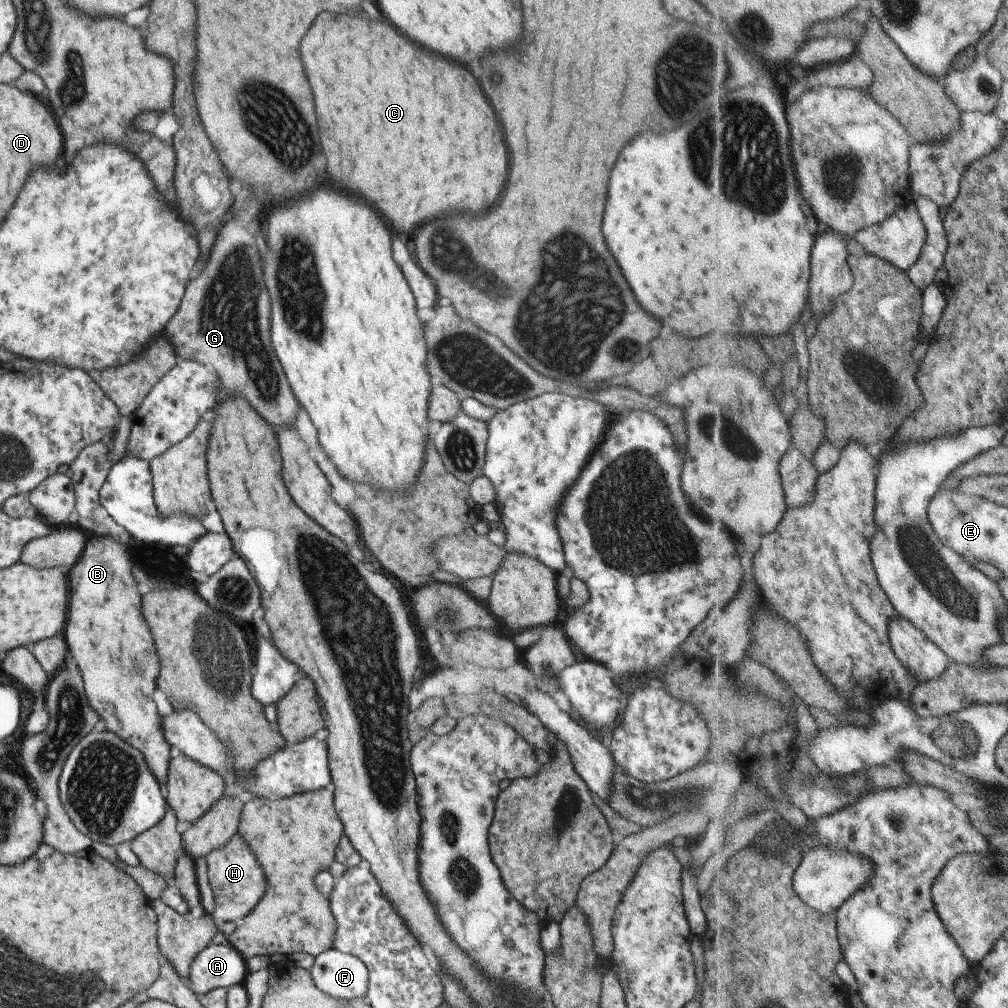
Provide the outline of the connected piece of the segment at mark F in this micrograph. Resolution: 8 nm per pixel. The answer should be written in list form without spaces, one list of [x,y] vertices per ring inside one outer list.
[[[330,949],[315,956],[314,965],[309,970],[312,974],[314,984],[324,992],[330,994],[332,998],[342,998],[342,1000],[350,1000],[350,998],[366,997],[368,992],[369,974],[368,969],[361,960],[354,955],[342,953],[340,950]]]

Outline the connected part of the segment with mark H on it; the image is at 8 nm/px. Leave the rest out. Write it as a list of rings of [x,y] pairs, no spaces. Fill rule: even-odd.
[[[238,832],[229,840],[228,844],[224,844],[218,850],[212,850],[206,856],[206,862],[208,878],[216,903],[213,911],[214,920],[220,926],[225,922],[239,923],[266,892],[266,876],[264,876],[260,862],[256,860],[254,852],[250,850],[250,846],[244,842],[244,838]]]

